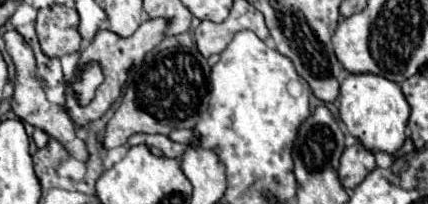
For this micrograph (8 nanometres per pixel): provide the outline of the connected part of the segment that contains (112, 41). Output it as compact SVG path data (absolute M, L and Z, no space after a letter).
M149 18L149 20L145 20L145 22L143 22L131 36L127 36L127 38L123 38L123 36L111 32L111 30L101 30L101 32L95 36L95 40L81 52L81 56L79 56L79 66L81 66L81 64L87 64L87 62L91 62L91 60L97 60L97 62L101 64L101 68L103 68L105 80L103 80L103 84L97 88L97 94L95 94L95 98L93 98L93 102L91 102L89 106L79 106L75 94L73 94L71 86L69 86L69 88L67 88L67 110L69 110L69 116L71 116L77 124L87 124L87 122L91 122L91 120L101 118L101 116L107 112L107 108L119 98L121 88L123 88L123 84L125 84L125 80L127 80L127 72L129 72L131 64L141 64L143 58L145 58L145 54L147 54L149 50L153 50L153 48L165 38L165 30L167 30L167 20L159 20L159 18Z

